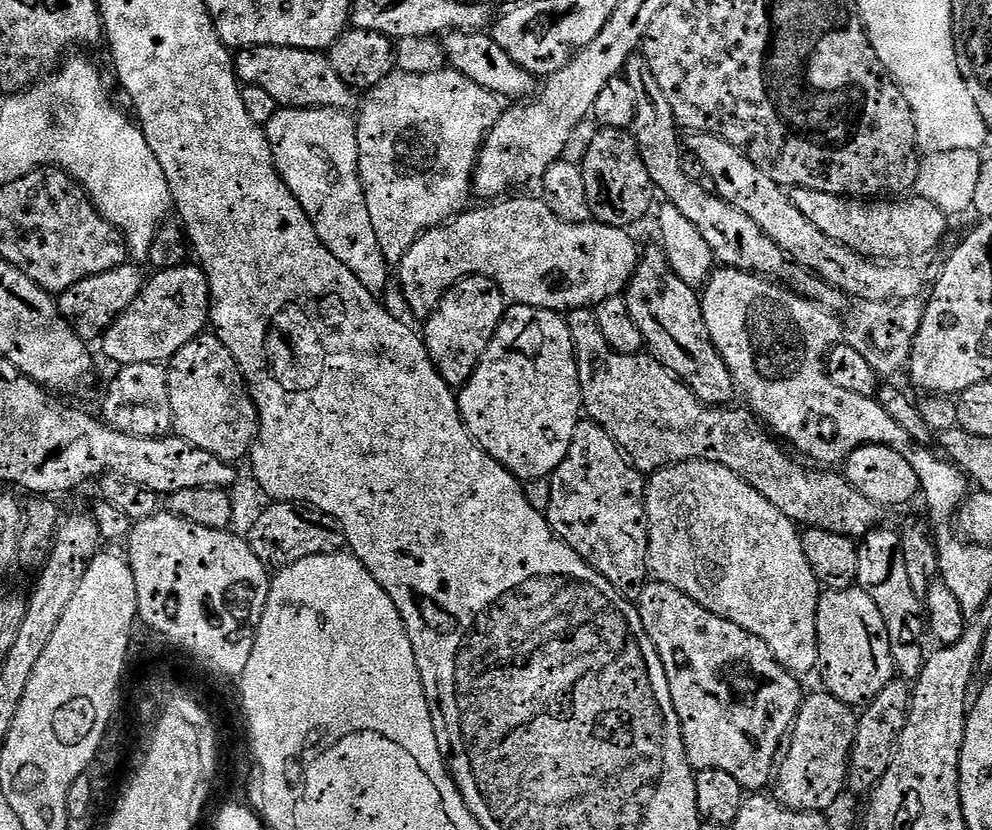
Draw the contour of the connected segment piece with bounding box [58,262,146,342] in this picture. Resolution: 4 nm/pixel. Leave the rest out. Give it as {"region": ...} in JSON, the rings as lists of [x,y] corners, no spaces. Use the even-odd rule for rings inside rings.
{"region":[[[129,262],[114,270],[106,270],[106,274],[98,274],[94,278],[86,278],[70,290],[59,293],[60,312],[68,325],[80,335],[85,342],[99,341],[114,321],[140,297],[146,283],[146,275],[142,267]],[[138,267],[138,268],[135,268]]]}

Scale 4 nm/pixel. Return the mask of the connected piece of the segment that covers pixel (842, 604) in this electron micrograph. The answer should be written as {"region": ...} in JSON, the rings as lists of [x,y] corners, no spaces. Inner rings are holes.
{"region":[[[859,586],[828,590],[821,595],[816,611],[816,641],[820,651],[818,668],[824,671],[823,687],[844,704],[866,706],[897,675],[882,610]]]}

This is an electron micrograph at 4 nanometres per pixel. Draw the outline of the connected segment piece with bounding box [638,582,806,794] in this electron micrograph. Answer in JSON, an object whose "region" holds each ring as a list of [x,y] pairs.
{"region":[[[649,583],[642,590],[638,607],[642,626],[654,642],[666,670],[674,710],[678,714],[684,735],[688,763],[696,772],[726,770],[726,774],[738,778],[743,788],[752,794],[767,789],[764,787],[773,783],[778,757],[796,723],[800,706],[806,699],[805,693],[800,693],[800,684],[796,681],[799,679],[777,662],[762,638],[706,610],[698,602],[694,602],[694,598],[682,594],[682,590],[674,586]]]}

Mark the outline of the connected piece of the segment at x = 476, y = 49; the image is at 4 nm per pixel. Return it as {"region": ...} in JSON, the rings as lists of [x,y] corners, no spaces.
{"region":[[[487,31],[482,32],[450,32],[443,37],[444,58],[447,67],[455,72],[461,72],[470,82],[478,82],[486,90],[503,98],[508,102],[524,102],[535,97],[538,92],[538,77],[532,72],[527,72]]]}

